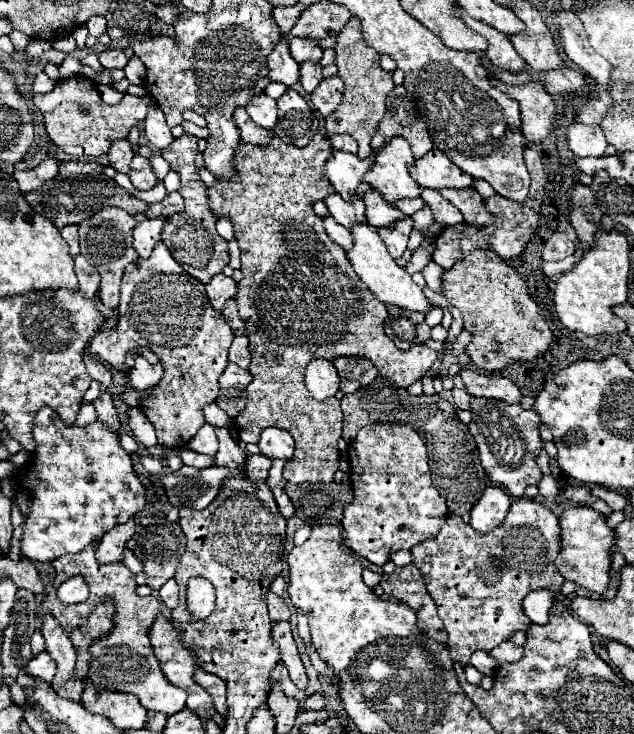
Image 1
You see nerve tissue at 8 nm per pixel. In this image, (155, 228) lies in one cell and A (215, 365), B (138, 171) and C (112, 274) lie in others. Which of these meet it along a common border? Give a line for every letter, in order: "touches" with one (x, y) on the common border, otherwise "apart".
A: touches (151, 252)
B: apart
C: touches (132, 240)

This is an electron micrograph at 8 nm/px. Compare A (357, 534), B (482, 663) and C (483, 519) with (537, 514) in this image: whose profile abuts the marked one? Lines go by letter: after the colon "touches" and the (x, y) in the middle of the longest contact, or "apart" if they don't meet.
A: touches (433, 536)
B: touches (475, 651)
C: touches (497, 526)

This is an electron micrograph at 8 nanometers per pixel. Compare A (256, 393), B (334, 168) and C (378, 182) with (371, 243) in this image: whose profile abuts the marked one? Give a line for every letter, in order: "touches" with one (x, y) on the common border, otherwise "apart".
A: touches (363, 281)
B: apart
C: apart

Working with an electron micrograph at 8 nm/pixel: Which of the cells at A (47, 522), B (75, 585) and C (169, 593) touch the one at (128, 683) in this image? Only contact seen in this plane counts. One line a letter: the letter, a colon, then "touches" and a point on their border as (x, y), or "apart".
A: touches (73, 552)
B: touches (67, 580)
C: touches (159, 599)

